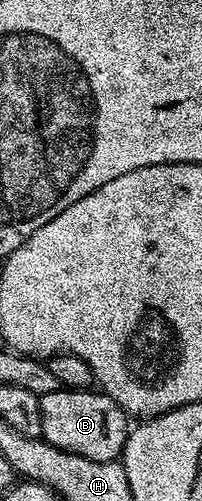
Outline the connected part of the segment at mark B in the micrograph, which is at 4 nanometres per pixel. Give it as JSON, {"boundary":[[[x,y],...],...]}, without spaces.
{"boundary":[[[61,389],[40,396],[40,435],[50,445],[90,461],[119,460],[128,440],[129,416],[108,395],[96,389]]]}

